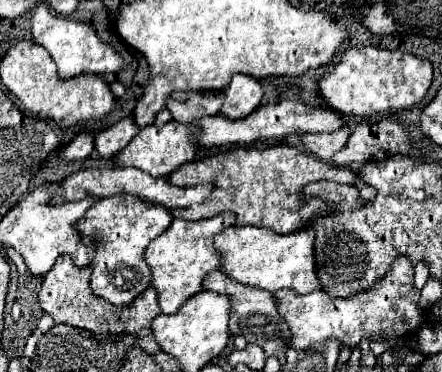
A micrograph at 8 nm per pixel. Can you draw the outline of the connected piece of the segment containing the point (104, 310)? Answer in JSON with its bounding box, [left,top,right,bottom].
[38,256,160,356]

